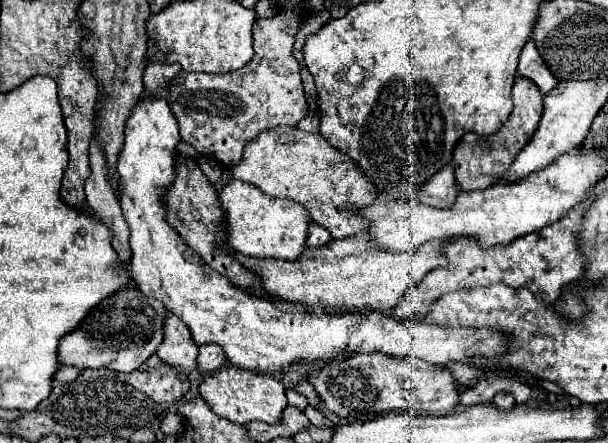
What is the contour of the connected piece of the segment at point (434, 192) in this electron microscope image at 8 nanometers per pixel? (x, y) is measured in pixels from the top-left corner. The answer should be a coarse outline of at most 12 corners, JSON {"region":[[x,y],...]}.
{"region":[[448,164],[422,186],[418,200],[446,210],[458,186]]}

